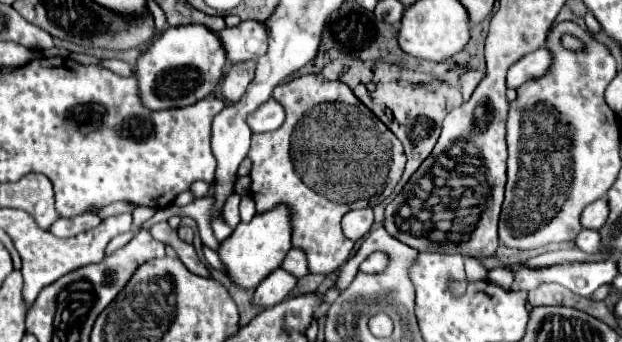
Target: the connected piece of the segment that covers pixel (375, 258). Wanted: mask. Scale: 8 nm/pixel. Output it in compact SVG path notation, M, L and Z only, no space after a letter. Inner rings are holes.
M374 251L370 253L362 265L360 265L360 271L366 271L366 273L378 273L378 271L384 271L384 267L388 265L388 257L382 253L382 251Z

